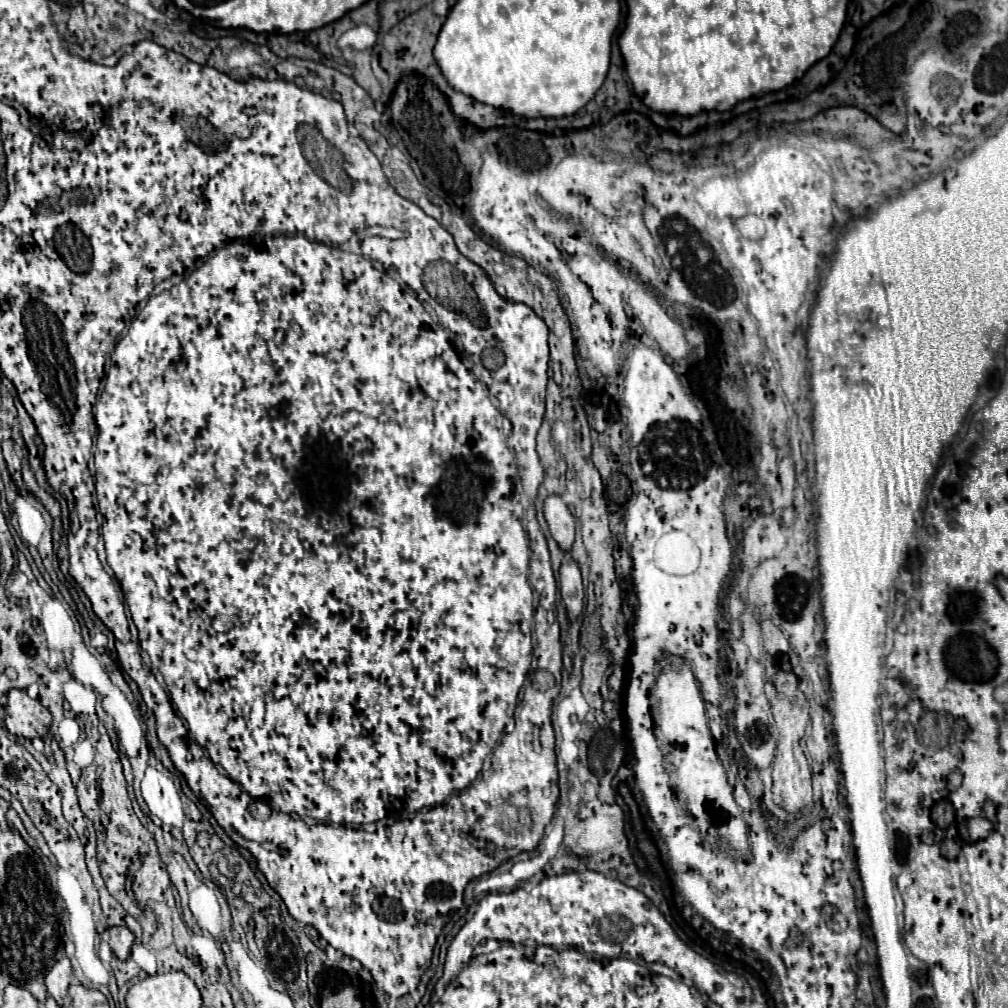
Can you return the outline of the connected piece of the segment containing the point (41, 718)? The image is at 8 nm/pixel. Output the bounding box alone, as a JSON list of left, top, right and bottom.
[4,690,52,740]

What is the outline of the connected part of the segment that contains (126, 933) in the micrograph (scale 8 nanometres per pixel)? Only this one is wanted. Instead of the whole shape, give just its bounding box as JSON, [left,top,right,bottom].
[108,926,134,960]

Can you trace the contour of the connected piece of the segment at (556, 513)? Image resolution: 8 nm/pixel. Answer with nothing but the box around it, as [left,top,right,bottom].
[544,496,574,552]

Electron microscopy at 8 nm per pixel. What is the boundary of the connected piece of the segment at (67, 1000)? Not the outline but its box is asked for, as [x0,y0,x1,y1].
[46,958,72,1006]

